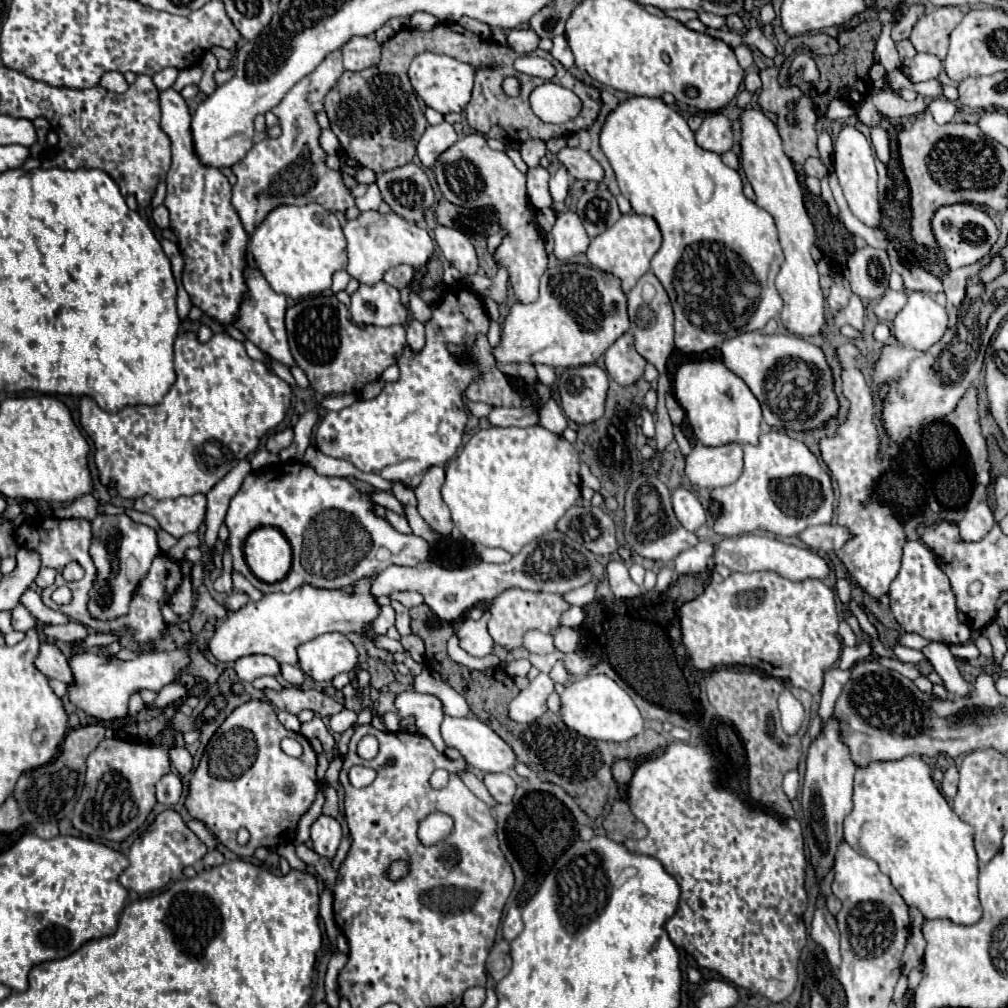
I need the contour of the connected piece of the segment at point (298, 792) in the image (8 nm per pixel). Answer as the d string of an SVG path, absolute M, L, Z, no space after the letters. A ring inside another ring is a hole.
M249 700L235 708L225 722L219 726L215 736L205 748L205 754L191 778L189 796L187 796L187 810L191 816L201 820L209 830L219 838L223 846L233 850L241 858L251 858L257 846L281 846L289 844L295 838L295 828L299 818L309 810L313 804L313 798L317 794L317 778L315 778L315 766L317 766L317 754L313 752L309 740L301 736L299 732L289 732L281 722L277 720L277 714L273 706L265 700ZM289 736L303 744L303 756L291 758L281 750L281 740ZM239 828L247 828L251 834L249 844L241 846L237 844L235 836Z

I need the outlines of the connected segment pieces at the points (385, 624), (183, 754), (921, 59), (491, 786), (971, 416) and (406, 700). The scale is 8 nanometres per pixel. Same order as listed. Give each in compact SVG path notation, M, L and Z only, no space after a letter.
M381 606L381 614L373 620L373 632L385 634L395 624L395 612L391 606Z
M173 748L173 750L169 750L169 756L171 756L173 768L175 768L181 776L185 776L185 774L191 772L193 760L191 760L191 754L189 754L185 748Z
M917 54L915 58L905 58L901 62L901 72L909 76L913 82L923 82L923 80L933 80L941 72L943 64L939 58L931 54Z
M485 774L485 786L491 792L491 796L499 802L511 802L513 794L515 794L515 782L509 774Z
M971 386L963 398L959 400L957 408L947 416L947 420L957 428L963 444L967 446L975 472L977 472L977 464L989 464L987 462L987 446L985 446L985 438L981 434L981 426L979 426L979 414L977 414L977 388Z
M401 692L395 700L395 706L403 718L407 718L407 714L413 714L417 730L423 732L435 744L439 752L443 752L445 742L439 734L439 728L441 728L441 718L445 716L445 712L437 696L419 694L419 692Z

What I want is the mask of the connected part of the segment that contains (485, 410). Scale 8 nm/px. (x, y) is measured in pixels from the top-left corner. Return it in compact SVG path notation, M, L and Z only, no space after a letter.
M470 400L466 401L466 406L469 412L478 419L487 417L492 410L490 405L481 402L471 402Z

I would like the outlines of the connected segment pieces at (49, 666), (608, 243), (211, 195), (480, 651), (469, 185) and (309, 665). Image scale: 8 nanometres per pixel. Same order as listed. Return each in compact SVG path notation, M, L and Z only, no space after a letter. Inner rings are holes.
M49 640L41 642L37 658L35 658L35 666L47 678L57 678L65 684L71 684L73 680L69 664L67 664L67 656L61 652L61 648L55 642L49 642Z
M623 214L609 230L599 234L591 240L587 248L587 258L593 268L599 268L603 272L615 274L623 290L629 292L637 284L637 280L649 272L649 262L655 256L655 252L661 248L661 230L653 216L641 216L641 214Z
M167 88L159 92L161 128L171 138L173 164L167 172L165 206L171 214L171 230L179 240L179 250L185 260L181 282L193 306L201 308L211 320L221 326L233 324L233 314L245 298L247 262L247 232L237 210L231 204L231 186L217 168L199 164L191 142L191 114L179 92Z
M487 618L481 620L463 620L457 626L459 646L471 656L489 656L493 652L493 638L487 632Z
M483 134L461 136L453 146L439 154L435 162L435 178L443 196L463 208L481 208L495 206L499 212L507 212L507 224L501 224L509 230L505 240L495 252L495 260L501 260L509 268L509 282L519 302L529 304L537 300L539 280L547 270L547 254L543 246L543 236L535 226L535 212L527 200L525 176L515 168L511 158L503 152L491 150Z
M329 632L297 648L299 668L305 676L327 682L357 666L357 650L341 632Z

